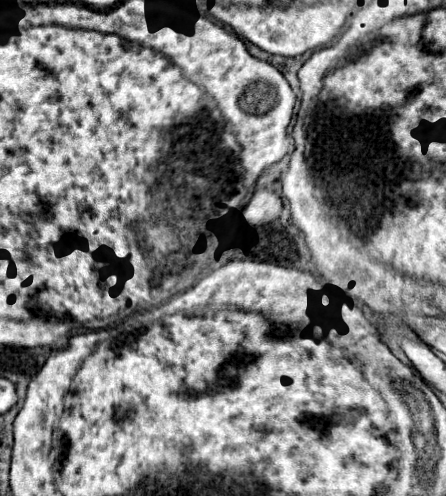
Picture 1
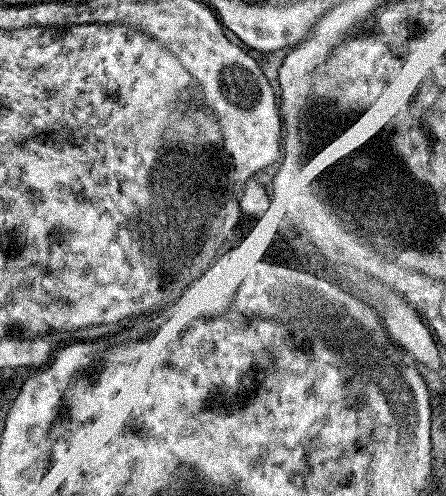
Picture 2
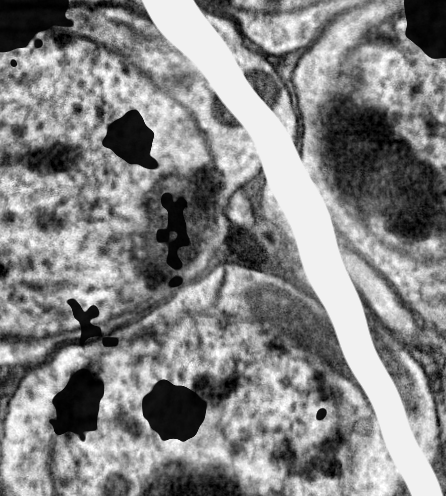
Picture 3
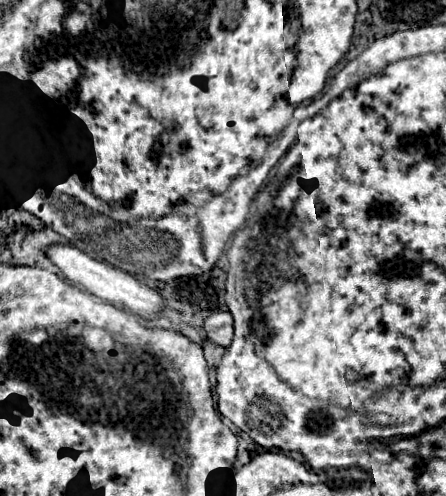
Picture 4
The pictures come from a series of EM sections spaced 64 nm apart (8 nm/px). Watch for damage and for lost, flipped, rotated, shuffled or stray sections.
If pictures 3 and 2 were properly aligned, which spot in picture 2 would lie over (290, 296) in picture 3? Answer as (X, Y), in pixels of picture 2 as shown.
(325, 295)

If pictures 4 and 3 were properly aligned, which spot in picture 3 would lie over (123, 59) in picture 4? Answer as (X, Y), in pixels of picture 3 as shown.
(233, 493)

